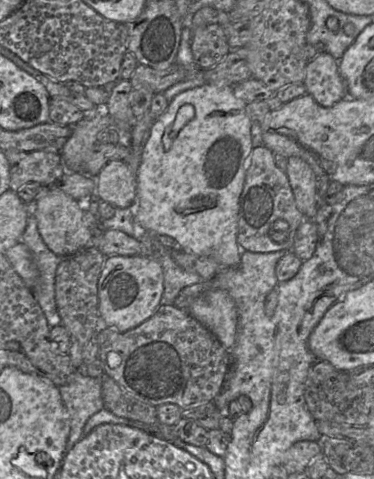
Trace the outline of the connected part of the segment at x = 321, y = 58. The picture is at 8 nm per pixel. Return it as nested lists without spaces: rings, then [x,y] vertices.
[[[322,52],[308,62],[304,84],[307,94],[323,107],[332,107],[349,97],[347,85],[340,74],[338,60]]]

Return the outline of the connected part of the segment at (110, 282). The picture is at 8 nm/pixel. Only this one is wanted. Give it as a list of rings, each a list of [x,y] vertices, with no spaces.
[[[142,255],[106,257],[98,282],[98,309],[104,324],[119,332],[139,326],[162,304],[164,277],[156,257]]]

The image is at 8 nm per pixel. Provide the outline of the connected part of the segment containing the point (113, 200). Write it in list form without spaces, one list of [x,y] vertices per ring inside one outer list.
[[[109,161],[95,178],[95,196],[117,208],[129,208],[137,194],[137,177],[129,165]]]

